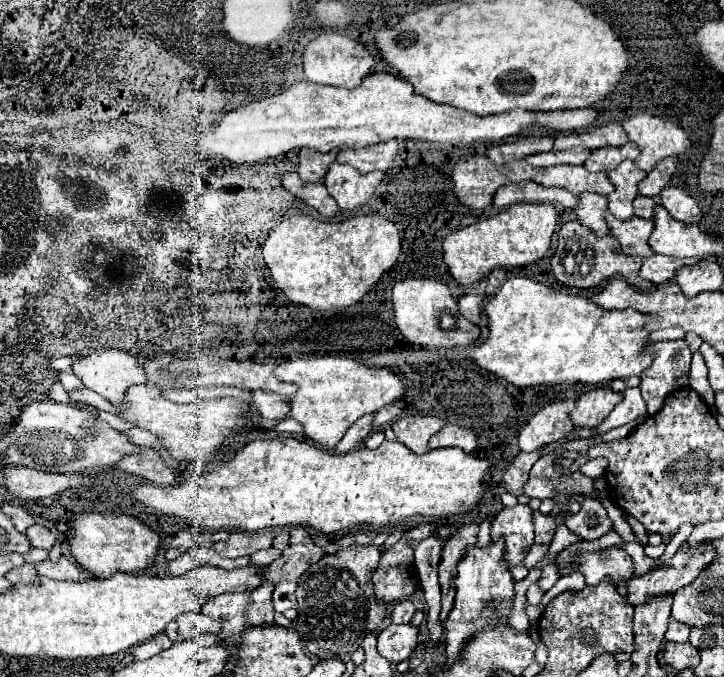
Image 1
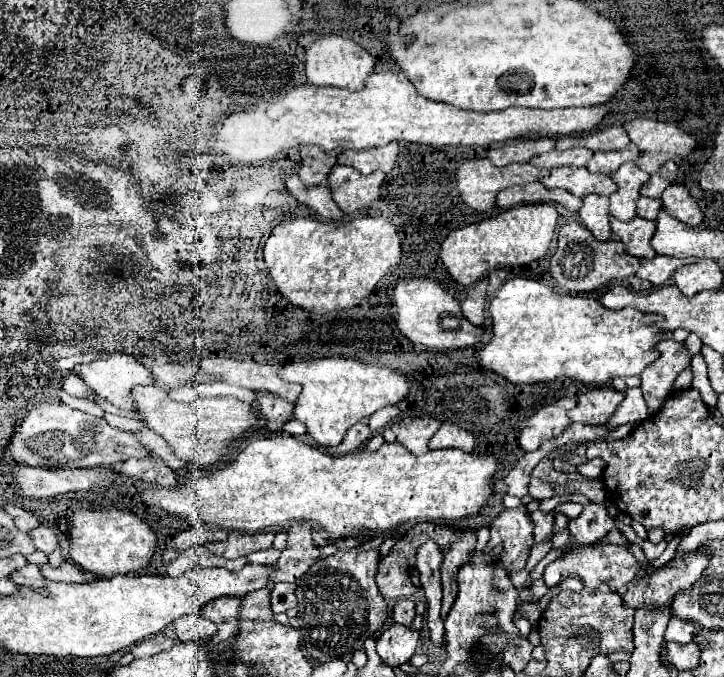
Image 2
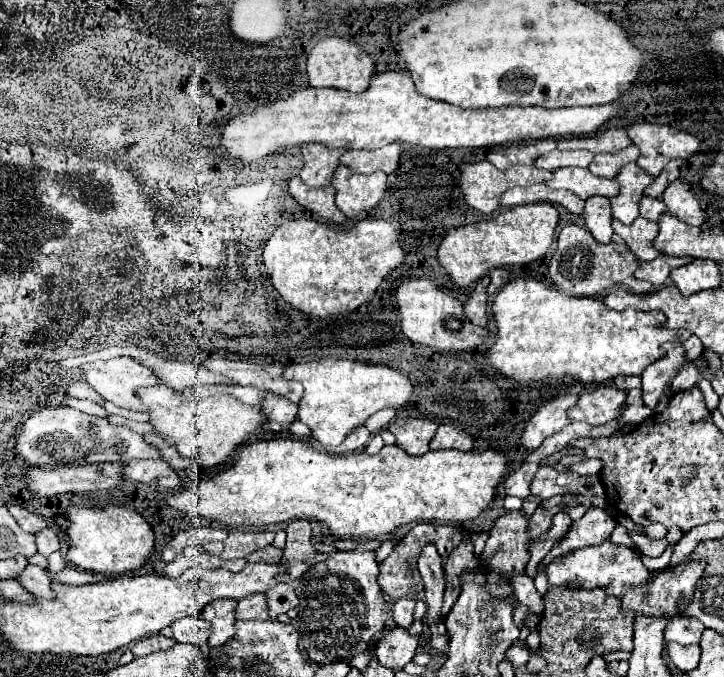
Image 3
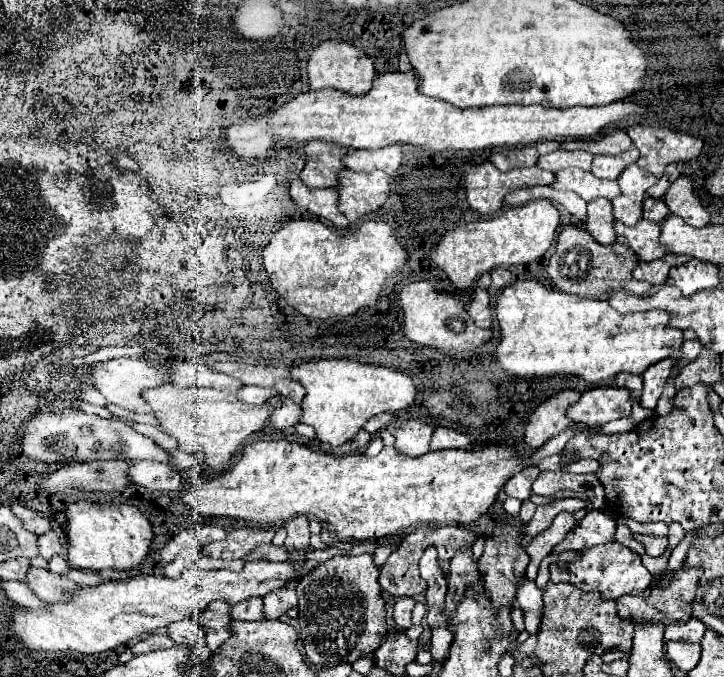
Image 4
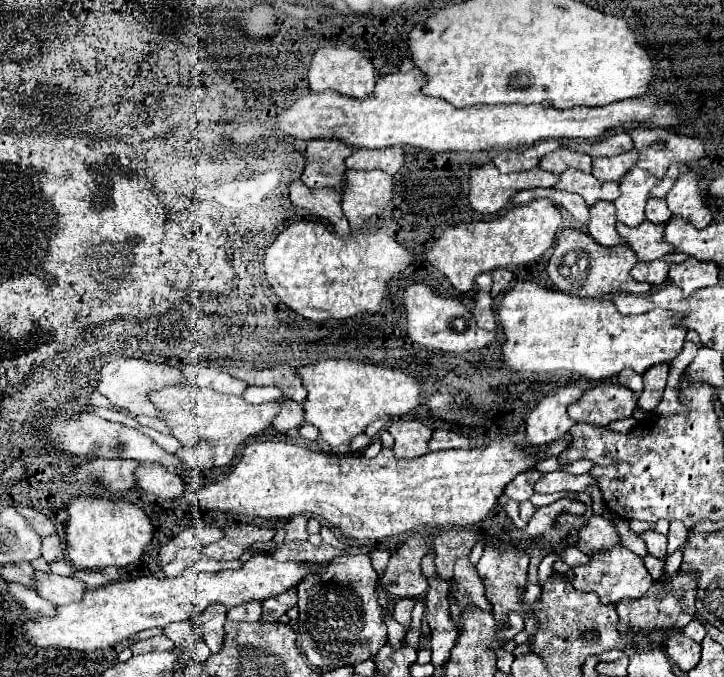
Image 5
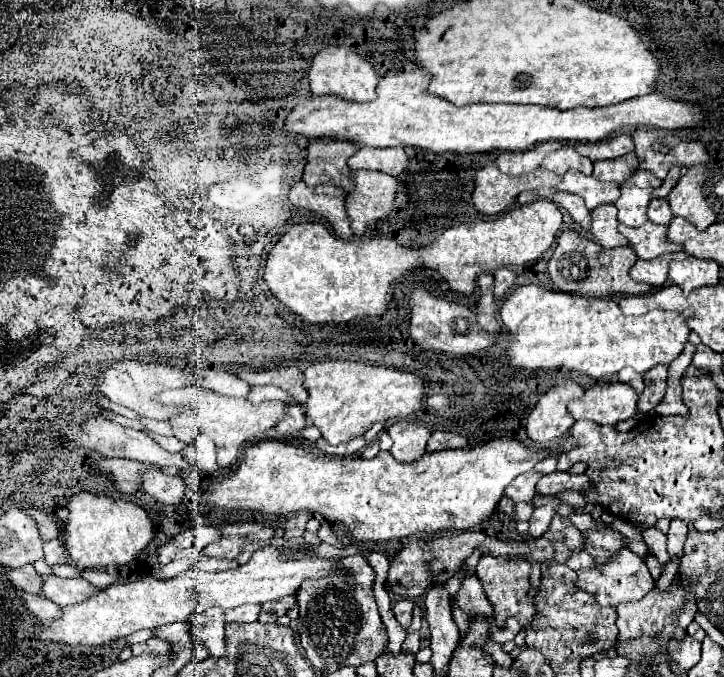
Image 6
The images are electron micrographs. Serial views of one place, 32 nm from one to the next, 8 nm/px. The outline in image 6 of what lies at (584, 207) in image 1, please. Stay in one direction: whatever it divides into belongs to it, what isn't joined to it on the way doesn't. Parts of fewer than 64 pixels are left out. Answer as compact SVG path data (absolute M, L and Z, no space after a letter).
M602 204L596 210L592 210L592 236L598 244L604 248L618 248L618 246L630 246L628 240L618 232L618 220L616 220L616 206L614 204Z

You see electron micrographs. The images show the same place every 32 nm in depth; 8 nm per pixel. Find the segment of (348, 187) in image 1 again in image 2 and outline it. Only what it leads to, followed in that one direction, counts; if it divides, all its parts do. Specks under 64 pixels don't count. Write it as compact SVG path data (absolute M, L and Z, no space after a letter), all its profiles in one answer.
M336 164L330 172L328 186L338 208L344 214L354 214L356 210L368 208L372 202L380 198L380 188L384 180L386 180L384 172L372 172L364 176L354 168Z

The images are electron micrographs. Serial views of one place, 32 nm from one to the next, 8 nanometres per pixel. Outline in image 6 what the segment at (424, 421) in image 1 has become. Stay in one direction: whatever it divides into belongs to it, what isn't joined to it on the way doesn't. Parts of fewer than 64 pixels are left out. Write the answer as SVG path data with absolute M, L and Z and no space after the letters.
M400 420L394 422L386 432L394 442L390 454L398 462L414 462L426 452L426 442L430 438L430 430L426 426Z

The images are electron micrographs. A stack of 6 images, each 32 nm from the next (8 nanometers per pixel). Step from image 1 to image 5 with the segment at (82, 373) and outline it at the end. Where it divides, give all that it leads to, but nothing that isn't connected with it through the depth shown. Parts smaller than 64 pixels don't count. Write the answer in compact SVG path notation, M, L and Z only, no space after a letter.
M118 358L118 360L108 362L102 368L98 390L114 406L128 408L134 414L162 418L160 416L160 410L148 400L148 394L150 392L158 392L158 390L168 388L168 386L178 386L178 384L182 384L180 366L168 366L168 364L160 364L160 362L146 362L146 360L138 360L138 358Z

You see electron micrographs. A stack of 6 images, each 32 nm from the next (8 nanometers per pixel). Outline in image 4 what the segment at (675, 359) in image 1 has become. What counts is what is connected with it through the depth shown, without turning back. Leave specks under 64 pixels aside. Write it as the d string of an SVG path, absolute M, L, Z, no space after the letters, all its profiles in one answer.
M668 358L668 360L662 360L662 362L652 364L642 374L643 388L642 396L640 396L640 406L642 408L648 408L648 410L654 410L656 408L656 402L662 396L662 390L666 386L672 368L674 368L674 358Z

